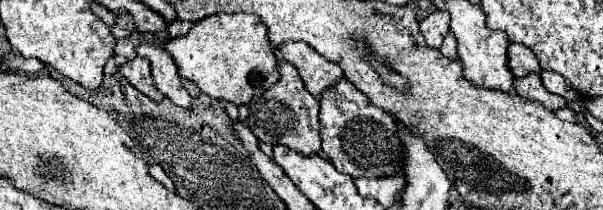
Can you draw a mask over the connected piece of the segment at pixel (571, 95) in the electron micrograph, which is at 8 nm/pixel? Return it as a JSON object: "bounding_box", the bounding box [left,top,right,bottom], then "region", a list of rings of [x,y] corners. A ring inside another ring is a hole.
{"bounding_box":[541,72,579,102],"region":[[[541,72],[541,80],[543,80],[543,84],[545,84],[545,88],[547,88],[549,92],[561,94],[561,96],[565,96],[569,102],[579,98],[579,94],[571,88],[571,84],[569,84],[563,76],[559,76],[559,74],[555,74],[555,72]]]}

